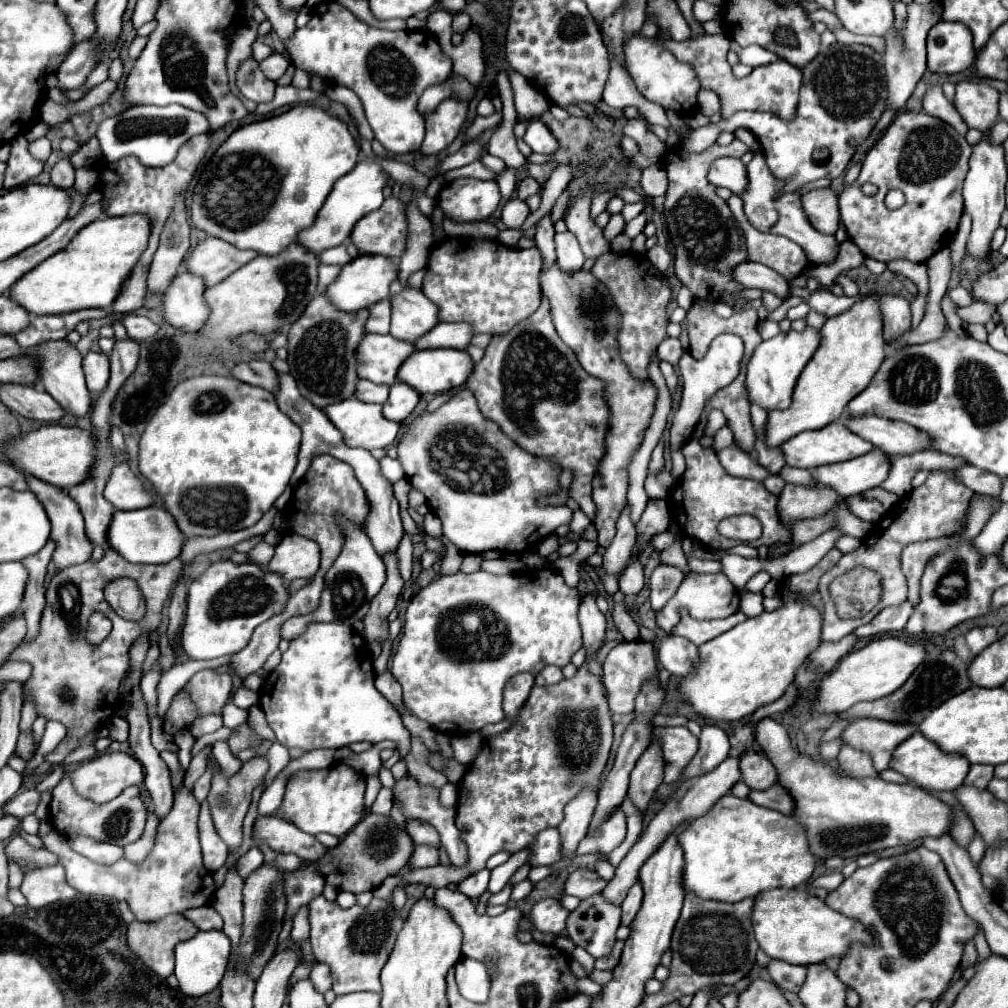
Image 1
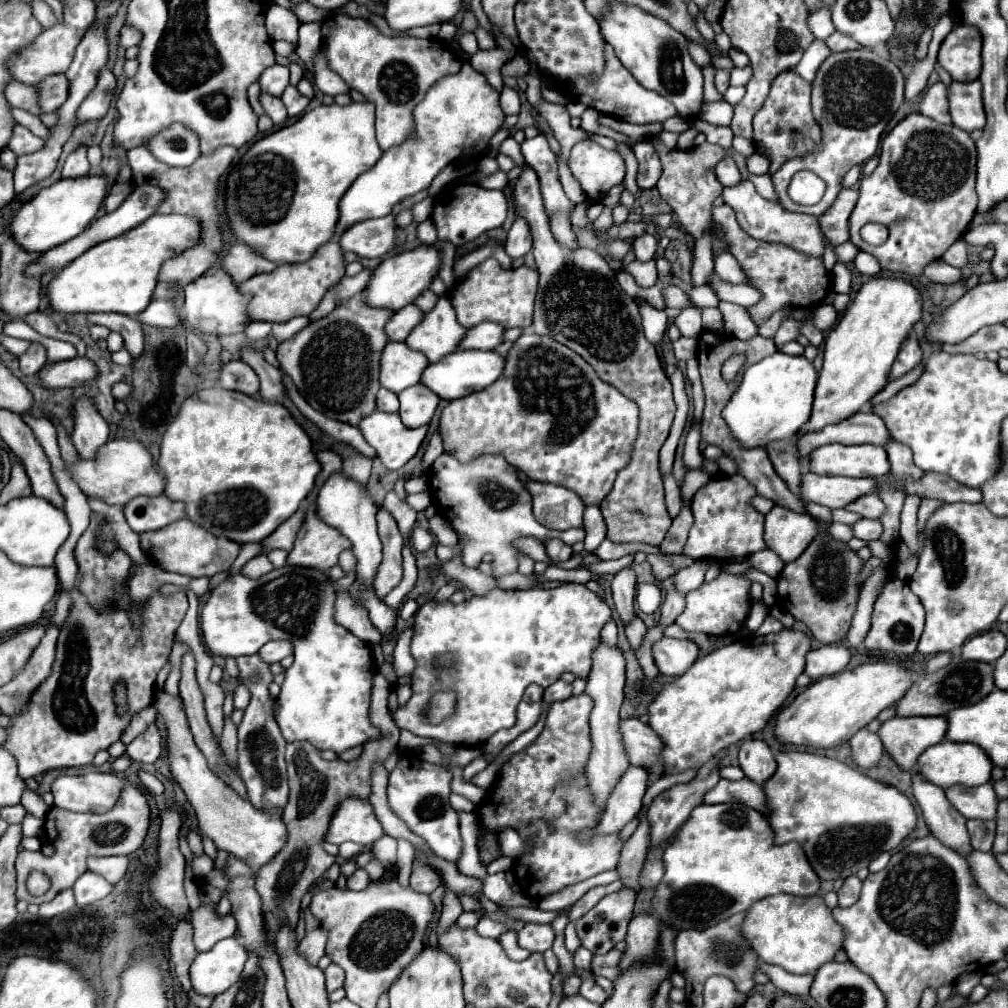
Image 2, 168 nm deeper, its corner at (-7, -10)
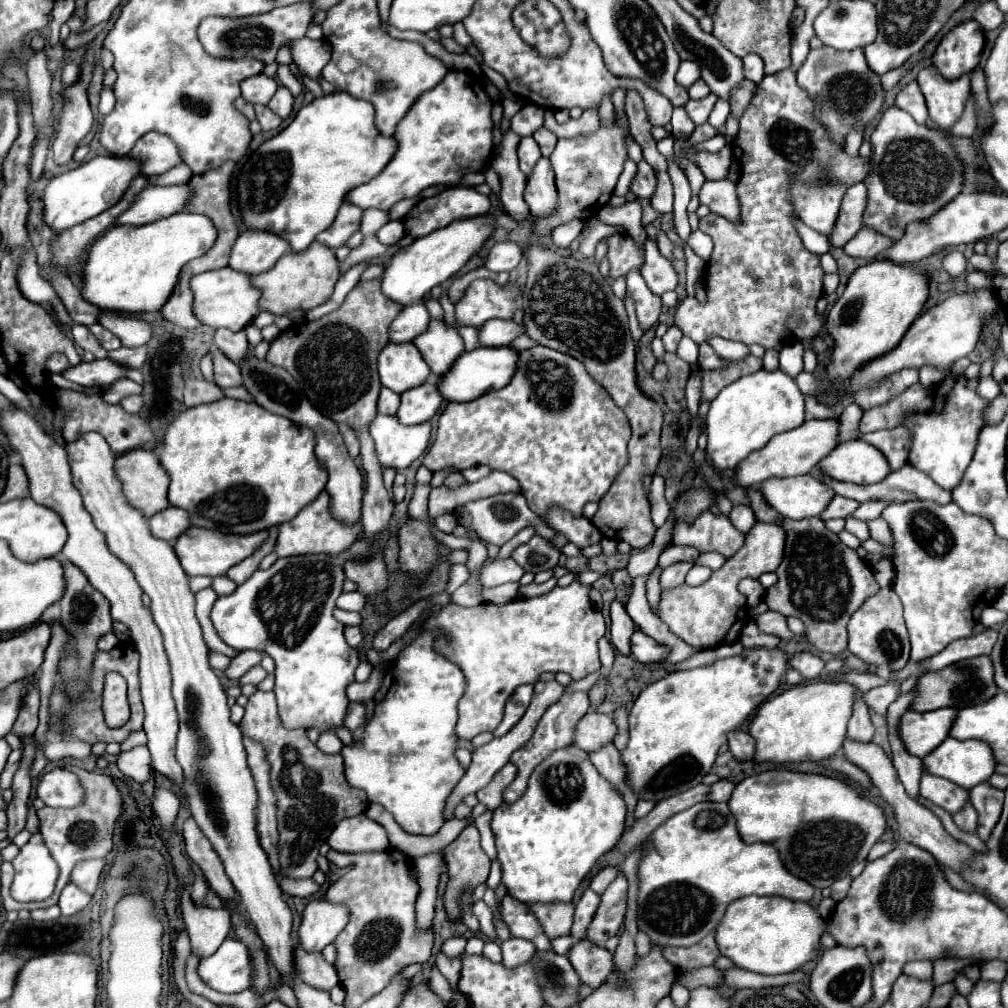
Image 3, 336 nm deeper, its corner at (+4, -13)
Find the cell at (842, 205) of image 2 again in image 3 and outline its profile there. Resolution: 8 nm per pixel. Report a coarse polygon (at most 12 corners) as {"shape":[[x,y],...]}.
{"shape":[[865,186],[843,196],[831,246],[845,246],[859,232]]}

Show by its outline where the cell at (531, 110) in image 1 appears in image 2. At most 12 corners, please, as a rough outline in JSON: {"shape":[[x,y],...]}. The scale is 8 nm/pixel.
{"shape":[[482,27],[474,35],[480,49],[494,49],[494,39]]}

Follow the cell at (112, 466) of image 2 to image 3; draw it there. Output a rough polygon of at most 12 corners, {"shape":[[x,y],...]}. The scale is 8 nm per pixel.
{"shape":[[153,450],[119,454],[123,496],[147,518],[165,510],[169,476]]}

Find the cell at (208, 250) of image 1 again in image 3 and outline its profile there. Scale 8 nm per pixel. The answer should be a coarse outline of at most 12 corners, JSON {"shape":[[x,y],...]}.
{"shape":[[243,232],[229,268],[261,274],[289,250],[277,234]]}

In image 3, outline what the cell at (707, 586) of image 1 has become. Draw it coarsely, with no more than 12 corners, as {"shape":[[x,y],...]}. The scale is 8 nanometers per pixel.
{"shape":[[757,522],[701,586],[661,594],[659,618],[697,650],[749,622],[741,578],[775,572],[787,532]]}

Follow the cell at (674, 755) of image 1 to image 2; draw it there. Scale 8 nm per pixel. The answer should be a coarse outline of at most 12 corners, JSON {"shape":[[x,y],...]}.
{"shape":[[636,717],[620,721],[628,761],[662,775],[660,737]]}

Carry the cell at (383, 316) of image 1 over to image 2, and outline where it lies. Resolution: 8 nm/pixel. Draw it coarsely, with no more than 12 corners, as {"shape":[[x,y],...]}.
{"shape":[[416,305],[396,311],[386,325],[392,341],[406,341],[424,319]]}

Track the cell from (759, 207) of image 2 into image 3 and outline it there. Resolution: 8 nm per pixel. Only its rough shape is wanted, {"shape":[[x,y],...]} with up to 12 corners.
{"shape":[[731,180],[705,182],[701,204],[727,220],[741,222],[737,186]]}

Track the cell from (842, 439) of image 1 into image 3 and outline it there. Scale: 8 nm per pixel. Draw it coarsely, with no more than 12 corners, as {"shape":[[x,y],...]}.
{"shape":[[839,444],[817,470],[839,482],[873,484],[889,474],[877,448]]}

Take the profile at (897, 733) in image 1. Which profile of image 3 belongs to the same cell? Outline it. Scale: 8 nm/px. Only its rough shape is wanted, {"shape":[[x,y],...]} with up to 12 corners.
{"shape":[[955,708],[905,712],[899,738],[911,756],[933,752],[953,724]]}

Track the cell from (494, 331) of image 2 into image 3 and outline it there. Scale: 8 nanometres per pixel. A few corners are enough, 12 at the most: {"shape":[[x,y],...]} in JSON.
{"shape":[[487,320],[481,346],[507,346],[523,328],[513,320]]}

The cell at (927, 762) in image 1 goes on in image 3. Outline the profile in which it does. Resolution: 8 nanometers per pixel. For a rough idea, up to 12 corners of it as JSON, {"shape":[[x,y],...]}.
{"shape":[[947,738],[923,758],[933,776],[971,790],[989,780],[989,744]]}

